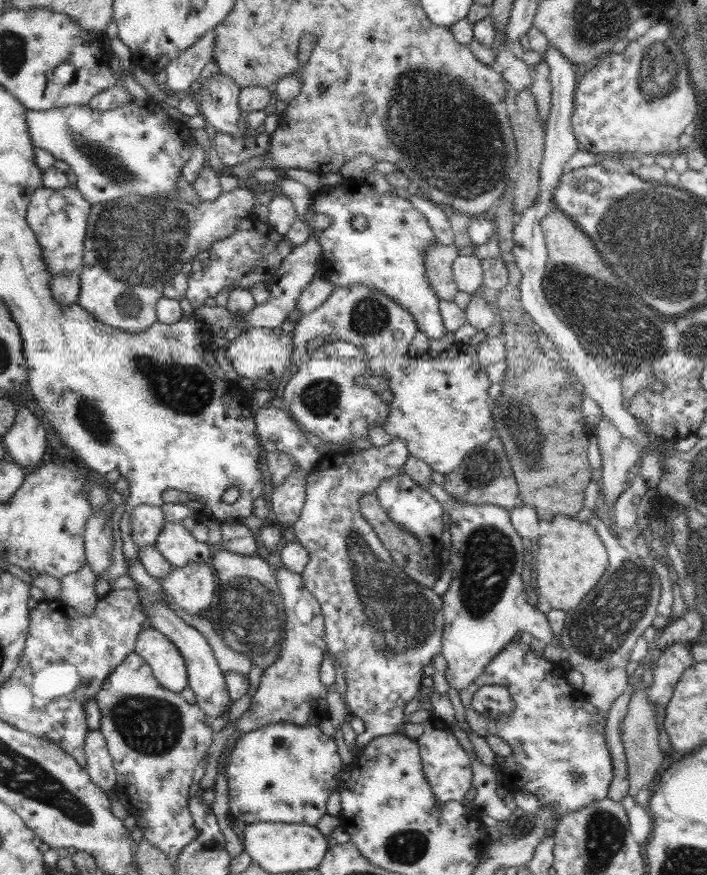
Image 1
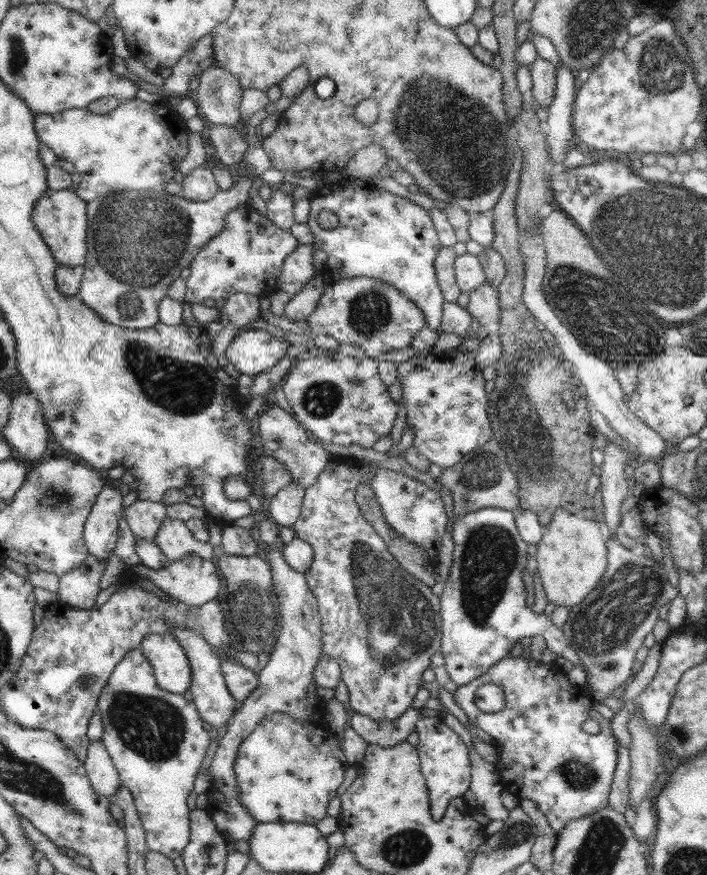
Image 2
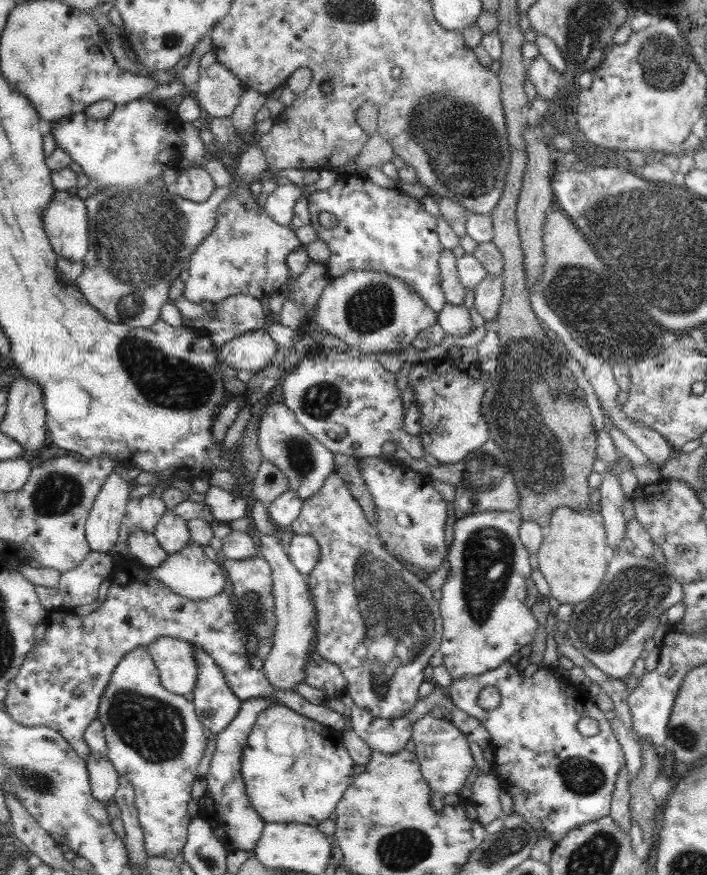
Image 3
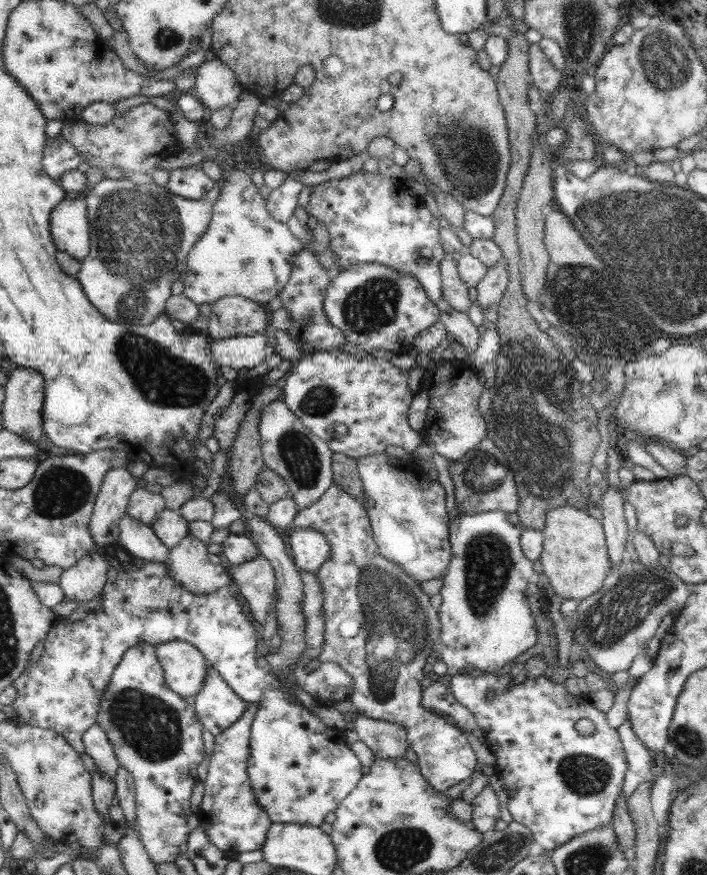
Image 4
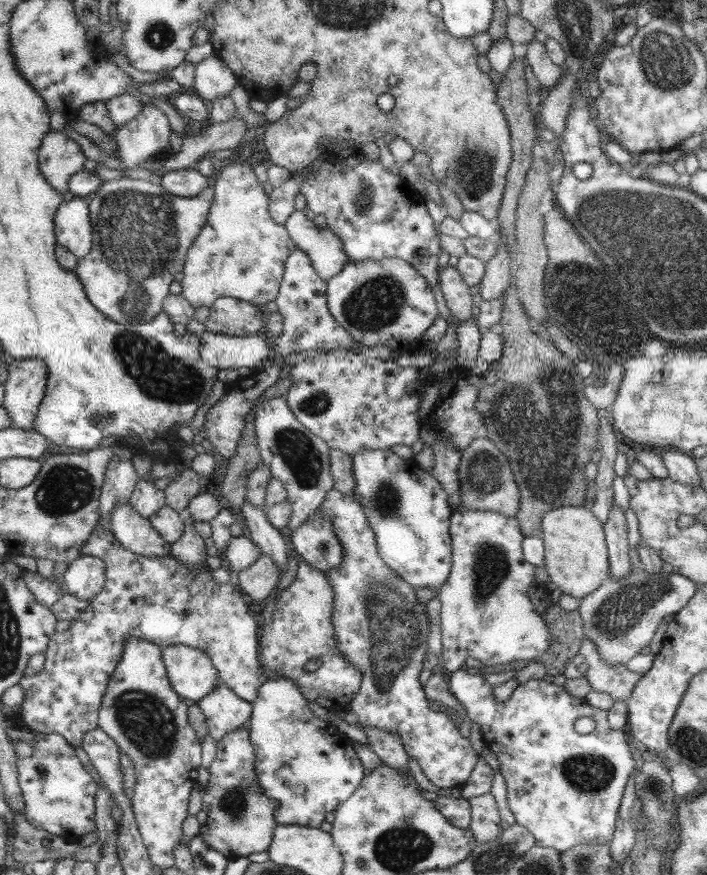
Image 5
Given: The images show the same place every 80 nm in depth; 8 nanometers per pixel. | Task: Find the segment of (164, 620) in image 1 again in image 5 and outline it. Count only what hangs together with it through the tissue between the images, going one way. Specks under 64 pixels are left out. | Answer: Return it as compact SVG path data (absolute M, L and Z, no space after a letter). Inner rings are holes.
M222 681L203 696L197 705L207 719L209 735L217 742L229 732L246 729L253 704L234 694Z

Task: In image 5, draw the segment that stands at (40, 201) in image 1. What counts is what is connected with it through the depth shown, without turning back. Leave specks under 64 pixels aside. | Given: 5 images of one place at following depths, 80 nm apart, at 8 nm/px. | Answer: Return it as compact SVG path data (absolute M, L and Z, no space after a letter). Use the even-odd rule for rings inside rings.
M67 197L54 213L57 244L67 248L79 259L91 251L92 223L89 204L83 198Z

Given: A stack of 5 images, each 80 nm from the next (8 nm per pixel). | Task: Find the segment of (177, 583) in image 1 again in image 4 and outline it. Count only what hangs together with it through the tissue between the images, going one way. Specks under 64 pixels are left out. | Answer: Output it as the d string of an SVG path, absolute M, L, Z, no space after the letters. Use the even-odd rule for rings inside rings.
M192 533L182 540L178 547L170 549L168 562L169 576L180 583L186 591L206 595L228 587L233 578L221 565L214 566L209 560L208 544L194 537Z

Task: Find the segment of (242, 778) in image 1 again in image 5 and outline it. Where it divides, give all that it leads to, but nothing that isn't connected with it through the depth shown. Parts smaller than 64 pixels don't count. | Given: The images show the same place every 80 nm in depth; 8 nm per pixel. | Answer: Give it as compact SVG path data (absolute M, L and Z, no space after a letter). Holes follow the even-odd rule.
M270 680L260 686L246 729L255 752L255 771L261 791L277 804L274 818L279 825L320 827L327 812L335 811L360 786L364 778L364 766L355 751L354 742L346 739L340 730L315 716L308 707L308 700L293 681ZM291 786L304 786L304 796L294 796Z

